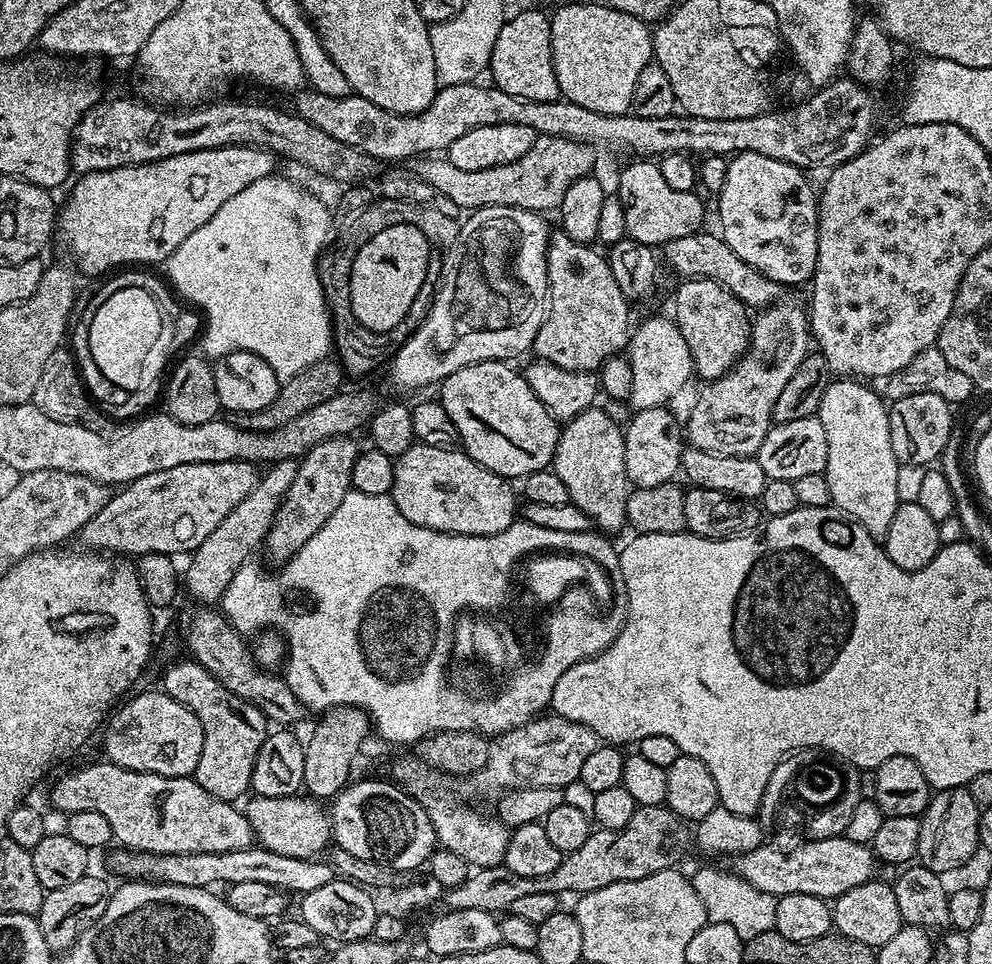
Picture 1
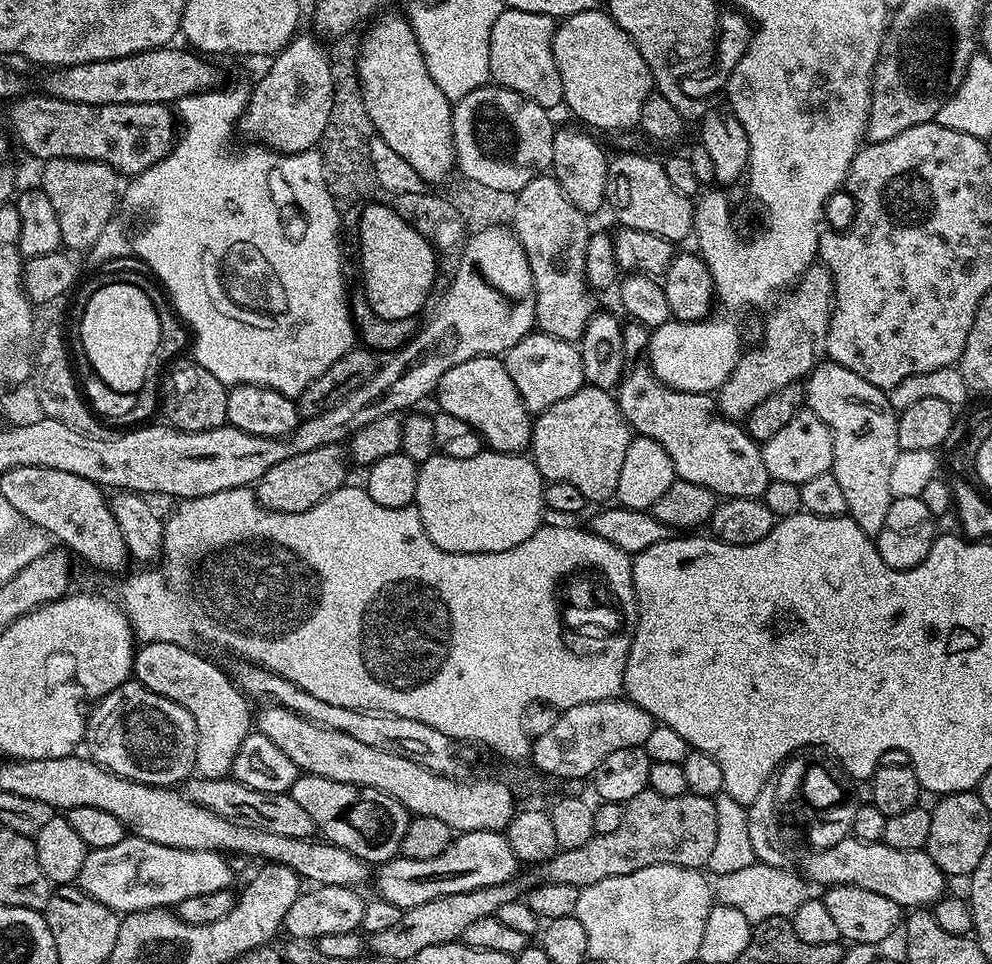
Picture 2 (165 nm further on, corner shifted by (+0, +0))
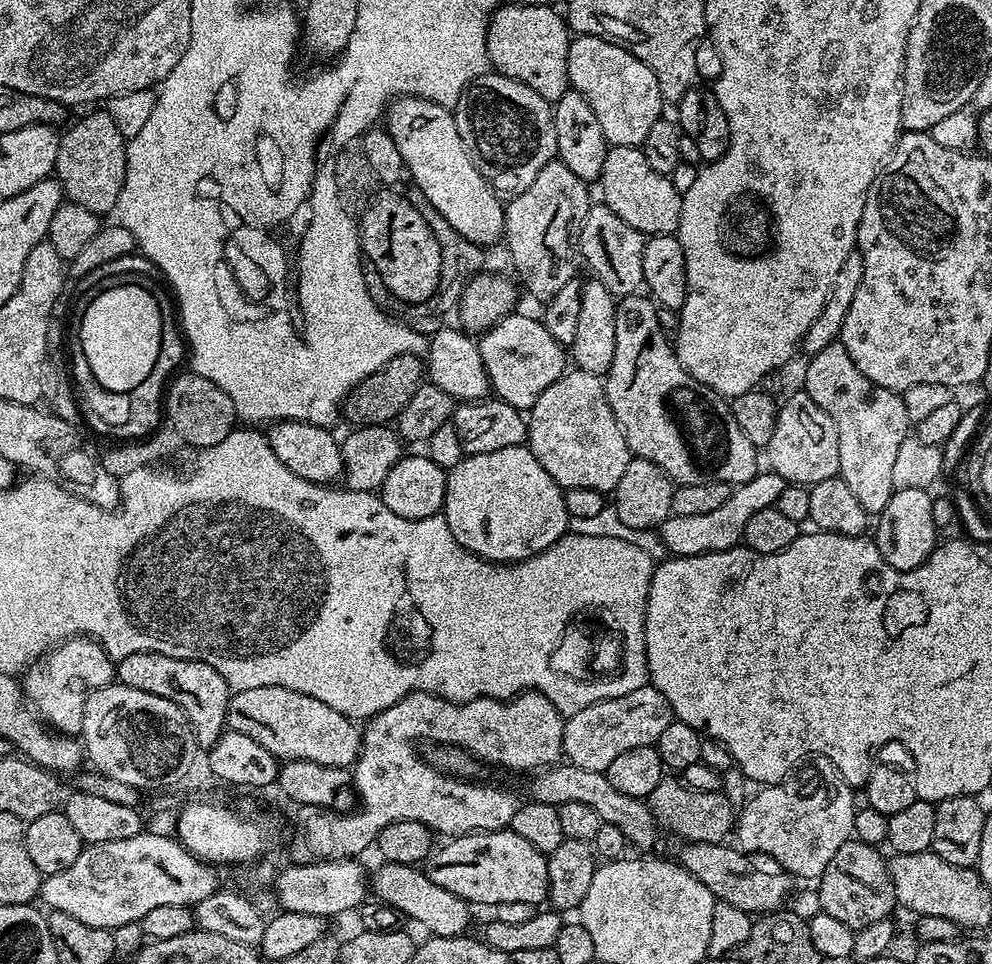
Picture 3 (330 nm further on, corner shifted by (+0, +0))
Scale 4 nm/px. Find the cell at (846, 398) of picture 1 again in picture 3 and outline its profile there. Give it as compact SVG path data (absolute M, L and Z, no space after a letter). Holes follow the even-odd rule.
M842 343L811 353L809 360L812 361L804 372L802 388L830 414L838 430L839 476L869 514L878 514L896 491L894 461L903 440L910 436L904 397L870 382L870 378L850 362L850 354L846 354L846 346Z

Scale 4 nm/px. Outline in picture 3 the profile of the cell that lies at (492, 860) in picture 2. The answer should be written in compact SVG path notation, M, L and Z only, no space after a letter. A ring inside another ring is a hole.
M511 830L498 832L470 832L456 834L449 844L444 844L431 851L426 859L426 871L430 882L458 894L458 898L467 900L469 905L485 904L491 906L498 902L530 902L540 906L548 898L548 857L543 852L534 850L526 838L518 838Z

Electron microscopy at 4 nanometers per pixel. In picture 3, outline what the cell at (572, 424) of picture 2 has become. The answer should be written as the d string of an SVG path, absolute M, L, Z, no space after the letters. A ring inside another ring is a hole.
M579 370L565 371L558 382L542 390L538 402L527 413L526 446L538 458L542 470L561 489L585 488L605 494L615 493L626 466L634 459L618 418L610 410L604 380Z

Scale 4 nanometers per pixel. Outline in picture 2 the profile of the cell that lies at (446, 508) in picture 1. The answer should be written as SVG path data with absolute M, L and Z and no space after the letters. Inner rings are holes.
M481 450L481 452L474 458L450 458L449 456L434 454L430 458L426 458L426 462L418 467L418 486L416 487L414 506L422 518L422 526L430 538L430 542L434 542L434 546L438 546L438 550L446 550L447 552L497 552L498 550L510 550L514 546L521 544L521 542L526 542L526 538L530 538L530 534L537 532L537 530L539 530L539 528L545 523L545 483L546 478L538 470L536 463L524 454L517 454L514 452L494 452L491 450Z

